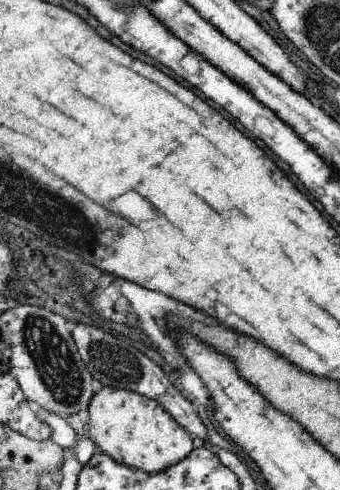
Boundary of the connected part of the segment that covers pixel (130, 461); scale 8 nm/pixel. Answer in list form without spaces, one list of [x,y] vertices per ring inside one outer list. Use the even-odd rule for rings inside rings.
[[[103,387],[89,405],[90,439],[98,451],[116,463],[147,474],[162,473],[182,463],[194,450],[189,433],[181,428],[154,400],[140,394]]]

